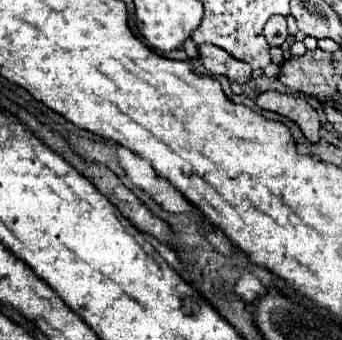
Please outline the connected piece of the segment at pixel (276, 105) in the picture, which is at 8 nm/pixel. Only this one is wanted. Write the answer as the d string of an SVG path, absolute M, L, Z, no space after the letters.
M264 91L258 95L256 103L260 109L280 113L280 115L292 119L294 123L298 123L308 141L312 141L312 143L318 141L320 119L318 119L318 113L314 111L314 107L304 97L278 93L278 91Z

